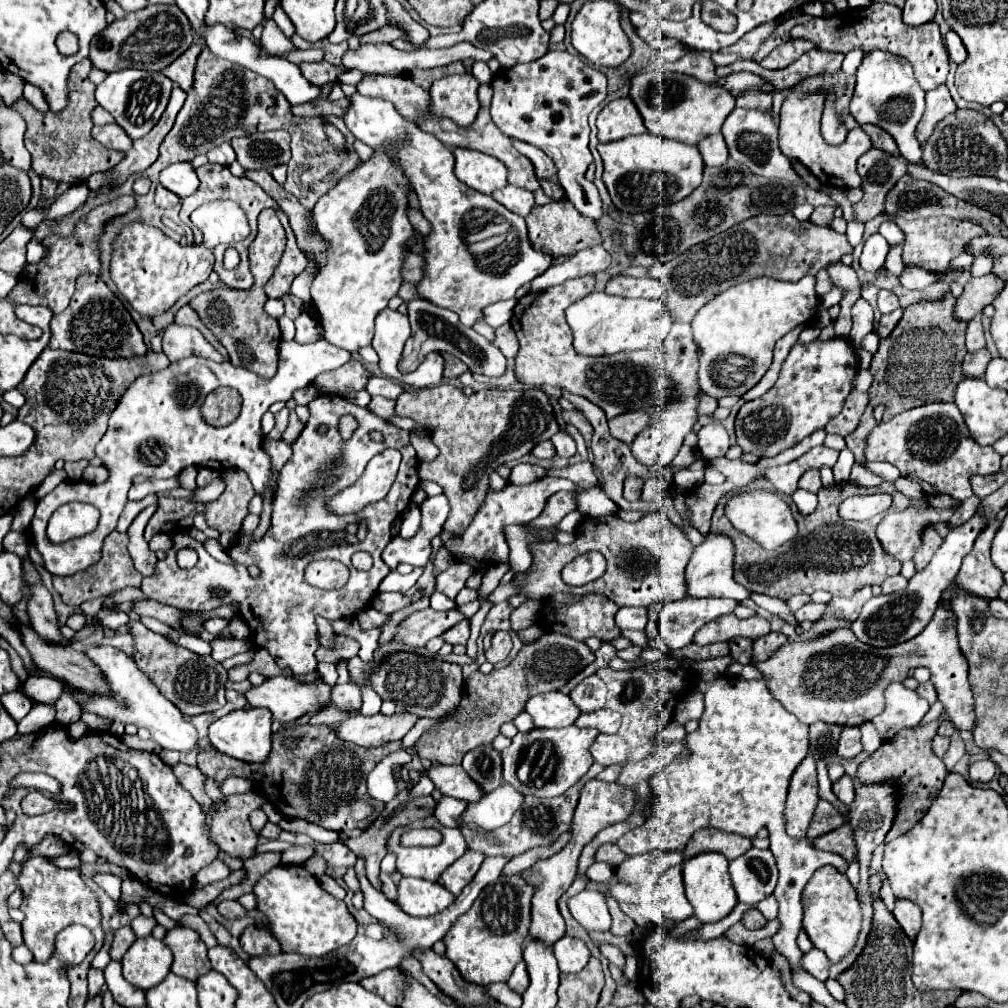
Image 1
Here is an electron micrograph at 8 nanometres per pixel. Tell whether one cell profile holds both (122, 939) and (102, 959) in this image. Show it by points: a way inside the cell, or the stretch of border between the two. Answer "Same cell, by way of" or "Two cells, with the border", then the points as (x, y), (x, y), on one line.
Two cells, with the border (111, 960), (111, 957), (109, 956), (109, 950), (111, 949), (113, 934)

